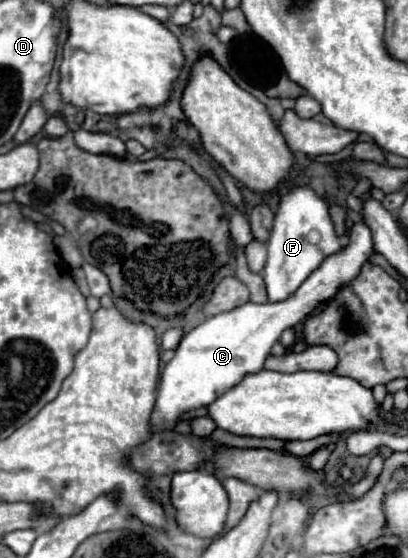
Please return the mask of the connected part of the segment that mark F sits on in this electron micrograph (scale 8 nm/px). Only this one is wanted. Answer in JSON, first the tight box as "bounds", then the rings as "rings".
{"bounds":[262,185,349,301],"rings":[[[292,185],[284,195],[280,195],[278,211],[274,217],[274,229],[268,239],[268,261],[262,271],[268,301],[284,301],[290,297],[306,277],[318,269],[318,265],[330,255],[340,251],[349,243],[348,235],[339,237],[330,219],[330,203],[318,195],[310,185]]]}

